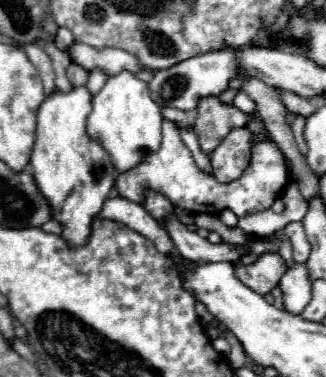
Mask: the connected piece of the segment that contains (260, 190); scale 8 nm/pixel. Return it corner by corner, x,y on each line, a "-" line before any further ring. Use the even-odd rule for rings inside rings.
164,120
162,122
160,148
156,152
144,152
142,162
136,168
122,172
116,178
116,188
118,188
120,196
124,196
132,202
142,202
144,190
152,188
152,190
164,194
166,198
170,198
174,202
174,206
184,208
192,214
206,212
206,214
216,216
222,210
232,210
240,218
240,216
268,210
274,204
274,200
282,194
288,180
290,180
288,178
288,166
286,166
286,158
282,156
280,148
272,140
270,142
268,140
256,140
252,146
250,164
244,170
244,174
236,182
220,184
212,174
206,174
196,166
190,150
180,140
176,124
170,120

